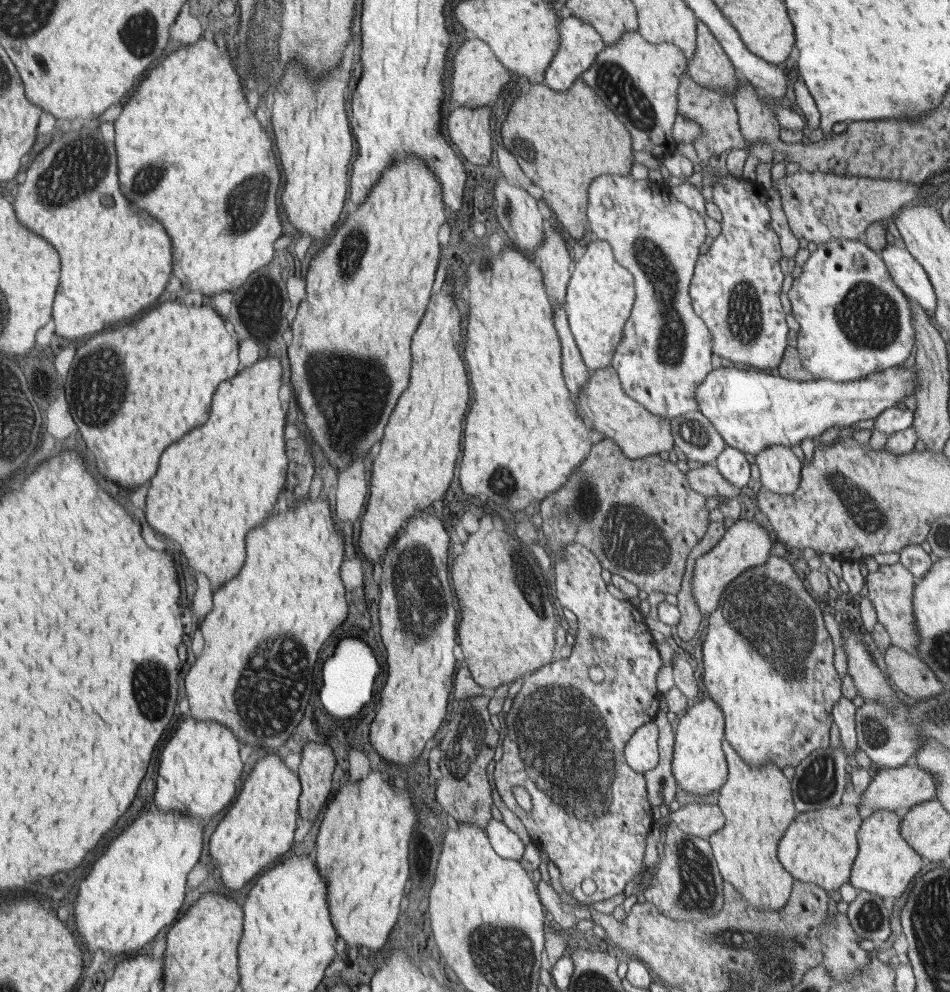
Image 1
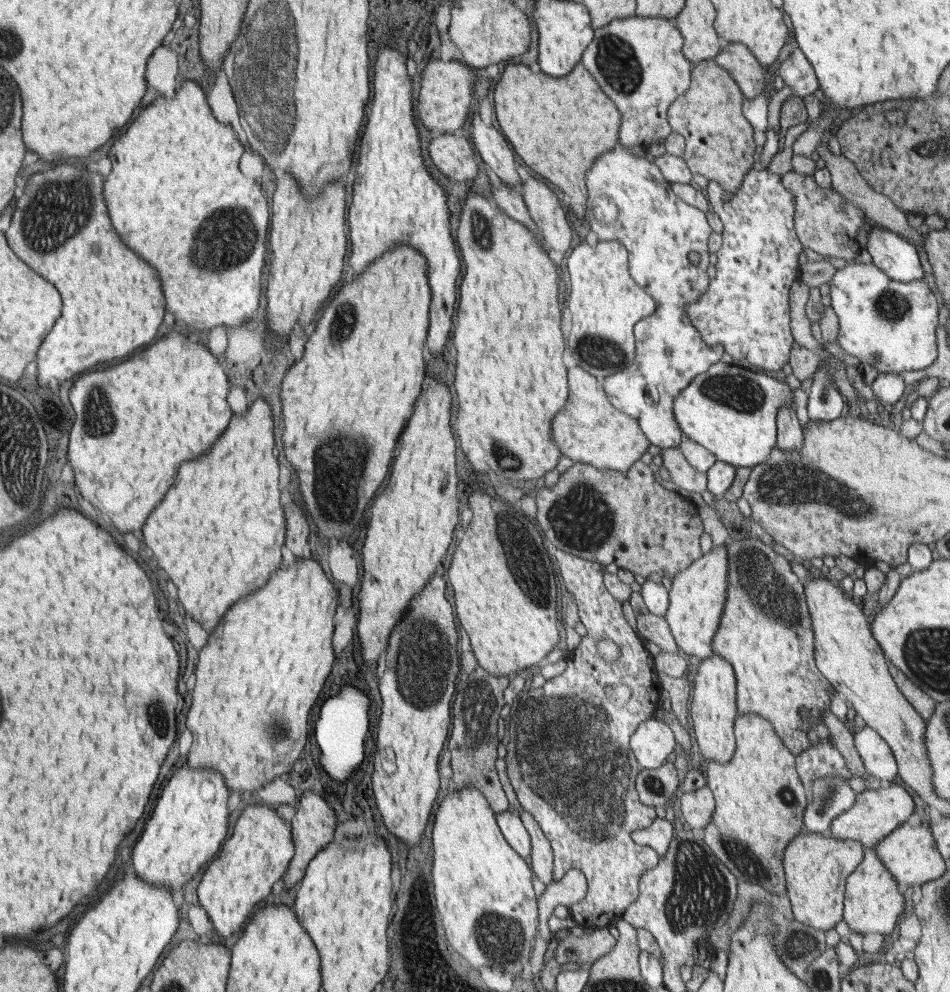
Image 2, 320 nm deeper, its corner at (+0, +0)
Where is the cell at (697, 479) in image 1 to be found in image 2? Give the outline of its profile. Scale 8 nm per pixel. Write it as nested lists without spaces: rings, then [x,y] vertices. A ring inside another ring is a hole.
[[[678,447],[662,449],[661,457],[663,465],[671,476],[670,484],[675,484],[676,489],[683,489],[684,492],[696,498],[707,490],[707,473],[697,471]]]

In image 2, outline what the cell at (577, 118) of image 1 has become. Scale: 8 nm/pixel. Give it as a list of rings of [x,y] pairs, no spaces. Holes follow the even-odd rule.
[[[519,60],[504,64],[502,70],[504,73],[492,94],[498,129],[532,170],[542,174],[549,185],[570,196],[572,212],[578,218],[584,218],[586,170],[592,166],[596,156],[618,144],[620,111],[600,90],[596,79],[581,62],[562,77],[553,77],[542,71],[532,72]]]

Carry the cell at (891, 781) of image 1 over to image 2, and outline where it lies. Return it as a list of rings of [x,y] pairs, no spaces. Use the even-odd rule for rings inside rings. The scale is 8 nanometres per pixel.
[[[883,784],[878,789],[866,789],[856,795],[854,804],[831,822],[830,834],[842,840],[855,840],[872,849],[876,843],[903,823],[914,819],[914,800],[900,785]]]

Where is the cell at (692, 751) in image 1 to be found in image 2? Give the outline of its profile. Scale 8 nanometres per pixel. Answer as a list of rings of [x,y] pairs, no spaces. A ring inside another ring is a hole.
[[[713,654],[699,660],[698,670],[694,676],[694,690],[692,690],[692,704],[689,720],[691,732],[700,746],[705,763],[718,761],[720,764],[728,762],[736,748],[735,718],[737,712],[737,680],[733,666],[724,658]]]

